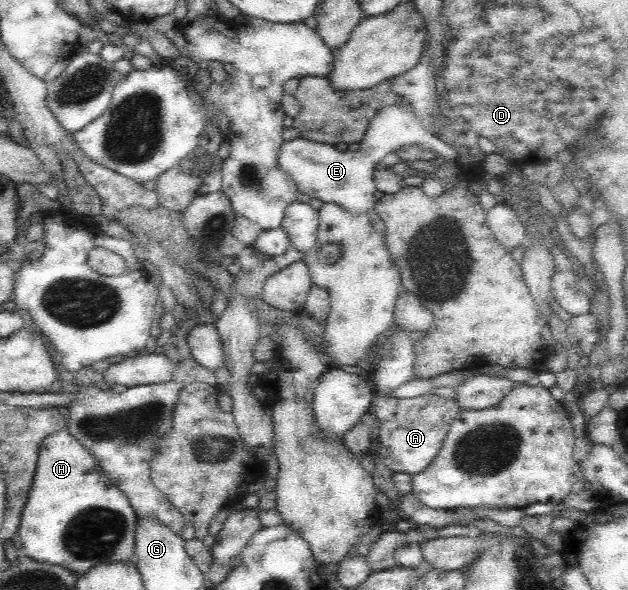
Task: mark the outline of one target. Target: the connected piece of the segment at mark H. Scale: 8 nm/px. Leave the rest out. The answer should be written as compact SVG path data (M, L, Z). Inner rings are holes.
M67 427L44 437L39 446L36 474L17 532L22 541L21 554L38 562L50 562L70 568L74 574L84 574L104 562L128 562L135 558L138 519L127 496L103 474L92 453L70 434Z

